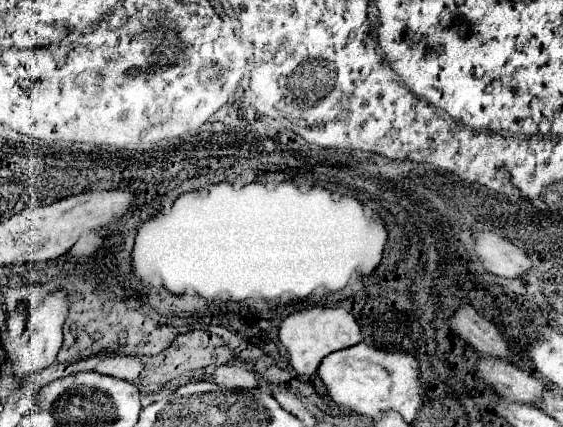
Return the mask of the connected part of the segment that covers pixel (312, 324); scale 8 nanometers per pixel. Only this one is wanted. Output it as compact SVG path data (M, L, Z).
M309 308L299 310L281 322L279 340L287 348L295 372L303 376L313 376L327 354L355 346L363 340L363 336L357 320L345 308Z

